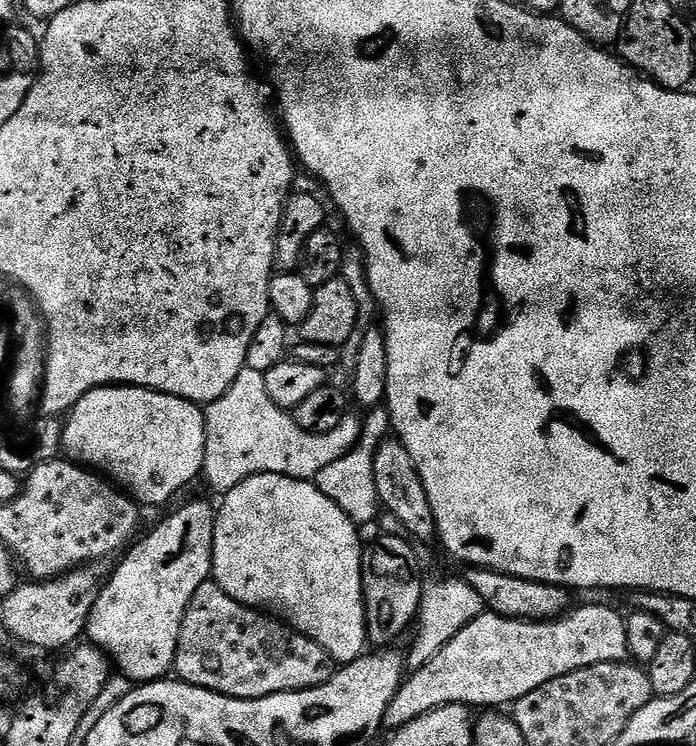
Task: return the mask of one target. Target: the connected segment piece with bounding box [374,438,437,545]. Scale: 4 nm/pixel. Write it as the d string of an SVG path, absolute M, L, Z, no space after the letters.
M395 438L384 440L380 449L374 454L374 482L378 486L381 509L387 515L393 516L401 529L417 545L428 544L431 540L433 543L437 539L434 510L430 510L430 498L426 498L426 486L422 486L422 478L418 478L414 458L410 458L409 452L400 445L399 440Z

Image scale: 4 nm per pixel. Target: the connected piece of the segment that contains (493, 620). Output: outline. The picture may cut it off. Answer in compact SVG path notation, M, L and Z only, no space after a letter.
M584 604L573 607L567 616L558 620L511 620L490 611L484 611L470 626L458 630L446 646L426 666L415 669L400 685L398 694L394 694L394 702L386 710L384 728L395 730L405 728L414 718L422 718L422 714L430 714L430 710L438 710L451 704L467 704L473 710L496 710L500 704L515 705L516 701L526 698L530 690L538 690L538 686L546 686L546 682L554 682L554 678L562 678L562 674L570 674L574 670L582 670L595 664L622 664L629 659L626 642L625 617L604 604Z

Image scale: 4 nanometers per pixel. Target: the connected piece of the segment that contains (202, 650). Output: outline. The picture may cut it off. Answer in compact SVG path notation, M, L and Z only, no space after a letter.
M210 578L205 584L198 586L198 590L194 590L194 598L190 598L190 606L186 606L186 614L182 618L182 630L178 634L178 650L176 651L174 672L186 684L193 684L199 688L205 688L206 690L217 692L230 698L257 700L258 698L266 698L267 696L282 694L283 692L301 692L307 688L322 686L322 682L330 679L337 667L336 661L330 658L330 654L326 654L326 650L322 650L322 646L318 646L318 642L306 638L303 634L296 631L295 628L288 627L283 620L277 618L275 615L265 614L255 608L247 608L242 602L230 598L230 594L226 594L226 590L222 590L222 586L218 586L215 579Z

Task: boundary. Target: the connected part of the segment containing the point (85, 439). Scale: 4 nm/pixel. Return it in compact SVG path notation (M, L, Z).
M127 386L95 388L67 413L63 427L63 455L73 464L103 474L140 506L166 503L204 470L204 408L165 392Z

